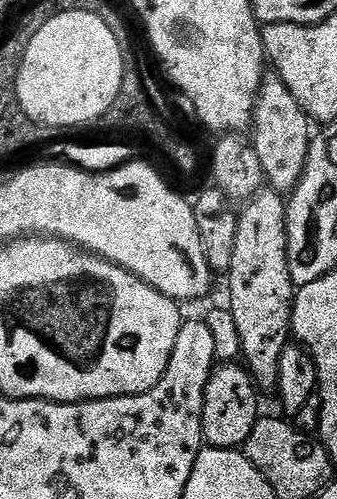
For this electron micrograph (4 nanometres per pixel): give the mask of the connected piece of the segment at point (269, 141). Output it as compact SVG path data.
M277 76L270 77L263 81L258 103L254 105L252 141L256 156L260 156L262 161L267 183L277 194L289 196L300 184L306 167L312 141L312 119L304 112L304 108L300 108L296 96L288 92L284 80Z

